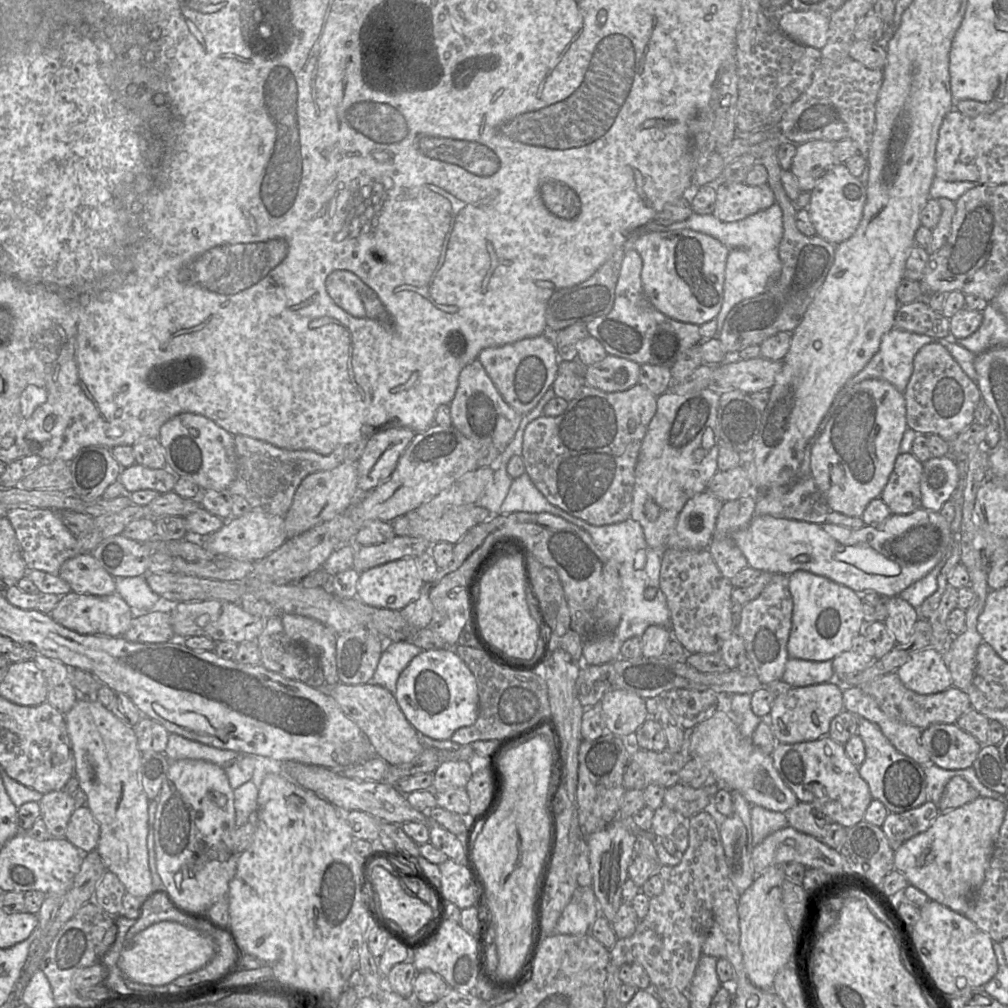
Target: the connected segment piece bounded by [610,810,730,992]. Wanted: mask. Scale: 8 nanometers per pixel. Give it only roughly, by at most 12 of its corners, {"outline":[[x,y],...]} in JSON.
{"outline":[[719,817],[687,821],[678,865],[611,964],[653,987],[689,987],[730,887]]}

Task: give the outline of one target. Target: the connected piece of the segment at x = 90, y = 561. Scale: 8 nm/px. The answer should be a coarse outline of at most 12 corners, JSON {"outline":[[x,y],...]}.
{"outline":[[81,553],[66,560],[58,576],[72,592],[115,593],[115,579]]}

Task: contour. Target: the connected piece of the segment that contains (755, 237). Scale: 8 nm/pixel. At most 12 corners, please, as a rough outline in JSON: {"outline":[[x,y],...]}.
{"outline":[[782,209],[734,222],[693,212],[649,231],[690,229],[729,250],[718,335],[729,311],[764,293],[782,262]]}

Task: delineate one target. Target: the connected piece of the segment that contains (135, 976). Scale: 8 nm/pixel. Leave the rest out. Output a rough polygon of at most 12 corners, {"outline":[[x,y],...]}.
{"outline":[[161,921],[125,940],[117,966],[163,986],[216,953],[210,935]]}

